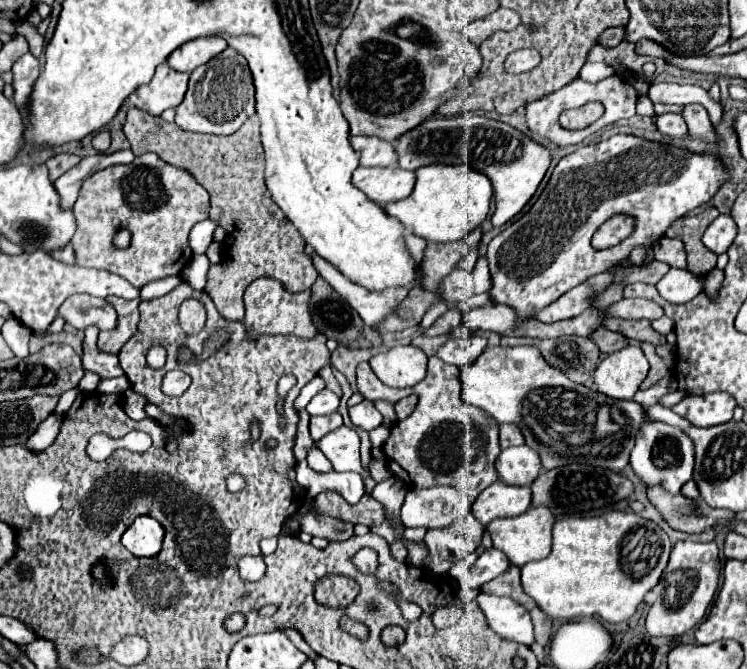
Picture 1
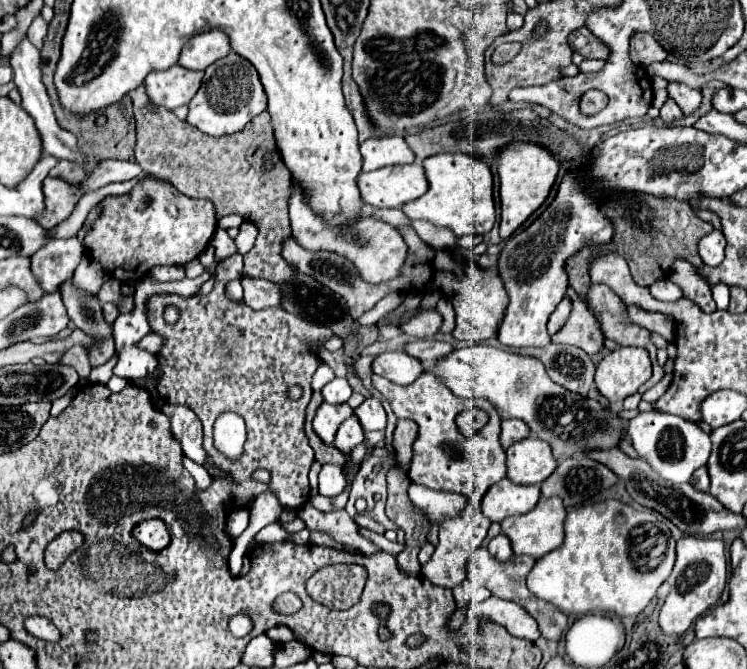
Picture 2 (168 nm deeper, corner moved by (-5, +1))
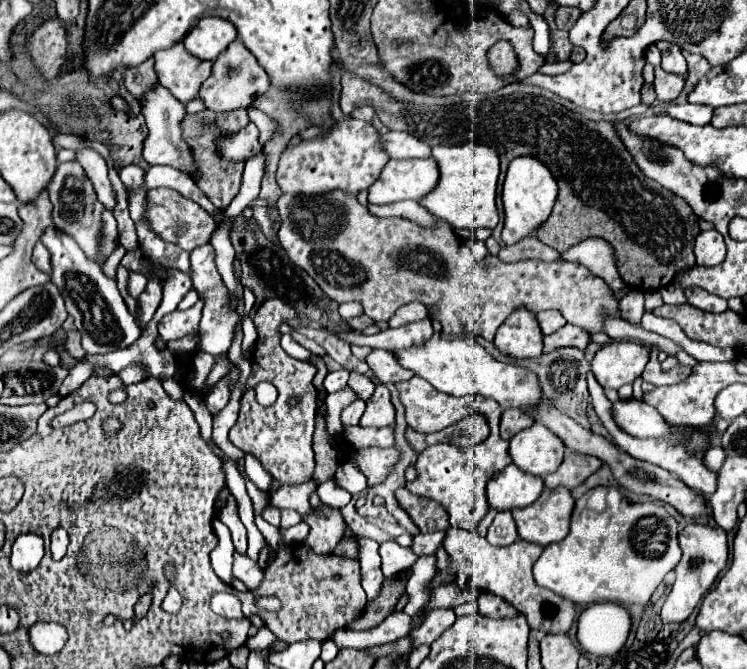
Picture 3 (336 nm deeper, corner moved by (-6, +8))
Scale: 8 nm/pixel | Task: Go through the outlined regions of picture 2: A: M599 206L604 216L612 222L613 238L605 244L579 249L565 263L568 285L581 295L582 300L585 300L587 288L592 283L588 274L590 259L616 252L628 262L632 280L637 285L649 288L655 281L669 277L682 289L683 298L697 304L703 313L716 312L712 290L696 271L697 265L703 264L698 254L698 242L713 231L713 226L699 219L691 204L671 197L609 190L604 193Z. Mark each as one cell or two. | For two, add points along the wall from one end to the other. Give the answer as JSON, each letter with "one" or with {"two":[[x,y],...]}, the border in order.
{"A":{"two":[[696,265],[689,263],[685,259],[678,258],[669,268],[668,276]]}}

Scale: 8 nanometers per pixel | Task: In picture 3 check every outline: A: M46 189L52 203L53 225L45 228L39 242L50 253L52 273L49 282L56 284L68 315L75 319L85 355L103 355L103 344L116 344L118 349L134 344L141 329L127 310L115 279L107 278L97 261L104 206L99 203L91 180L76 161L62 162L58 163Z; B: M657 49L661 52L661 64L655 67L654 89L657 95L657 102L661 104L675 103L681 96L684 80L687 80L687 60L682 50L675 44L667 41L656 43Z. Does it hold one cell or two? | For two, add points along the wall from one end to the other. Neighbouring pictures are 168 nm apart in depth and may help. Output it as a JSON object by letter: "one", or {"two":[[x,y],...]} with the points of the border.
{"A":{"two":[[53,225],[65,231],[91,259],[96,260]]},"B":{"two":[[659,65],[666,71],[680,75],[684,79]]}}

